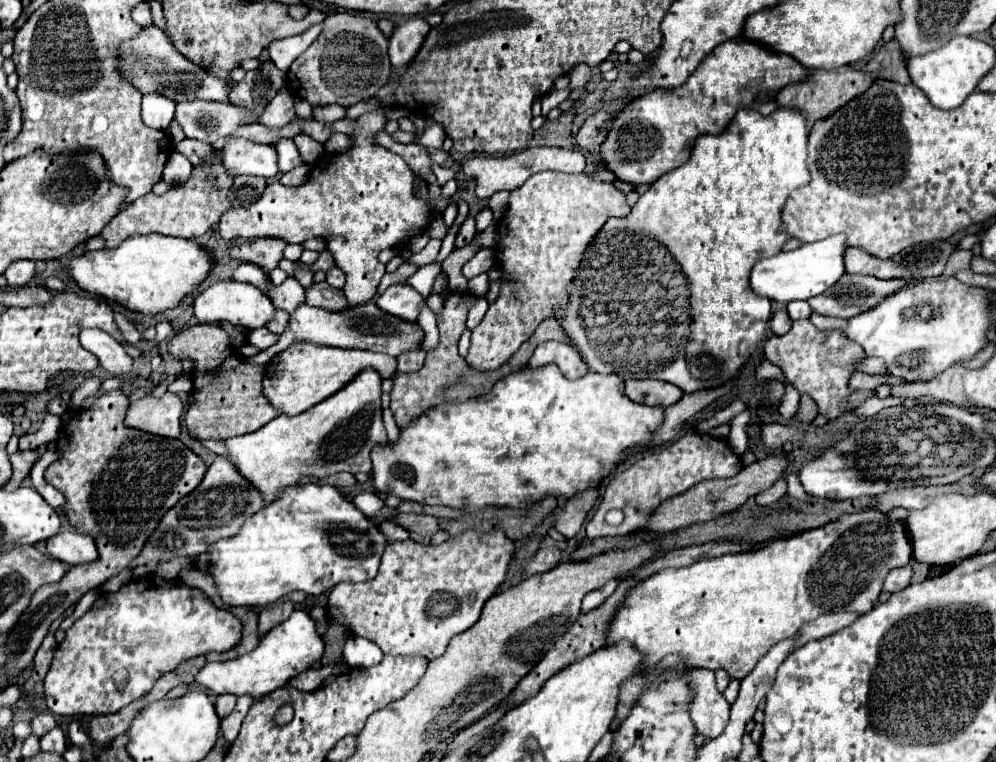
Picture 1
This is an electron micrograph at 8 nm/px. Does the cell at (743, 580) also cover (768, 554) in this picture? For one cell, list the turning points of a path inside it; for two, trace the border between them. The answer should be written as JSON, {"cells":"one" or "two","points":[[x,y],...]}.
{"cells":"one","points":[[754,569]]}

